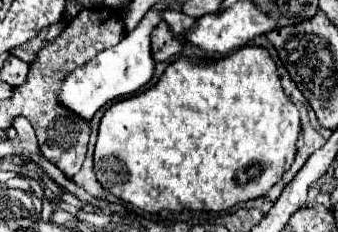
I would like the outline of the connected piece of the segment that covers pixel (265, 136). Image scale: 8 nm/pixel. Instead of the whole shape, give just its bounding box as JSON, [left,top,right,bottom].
[94,45,300,213]

